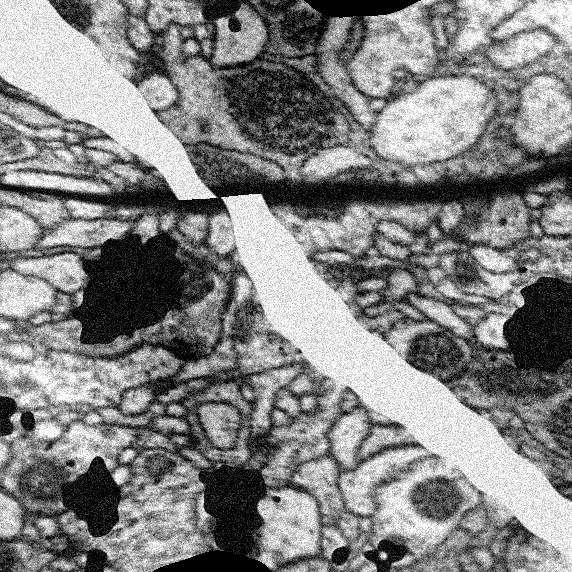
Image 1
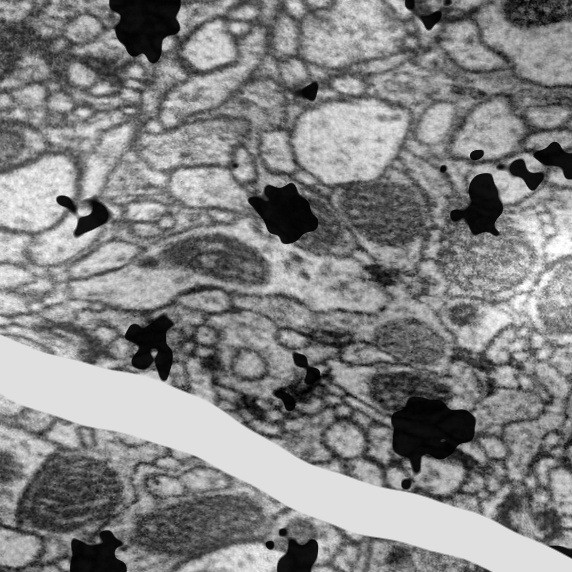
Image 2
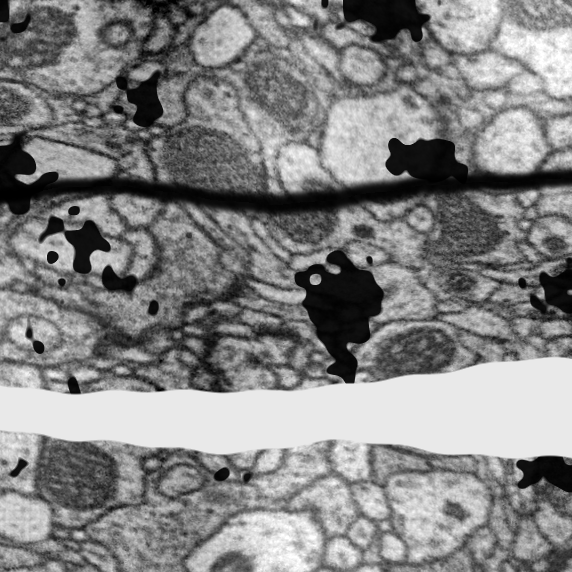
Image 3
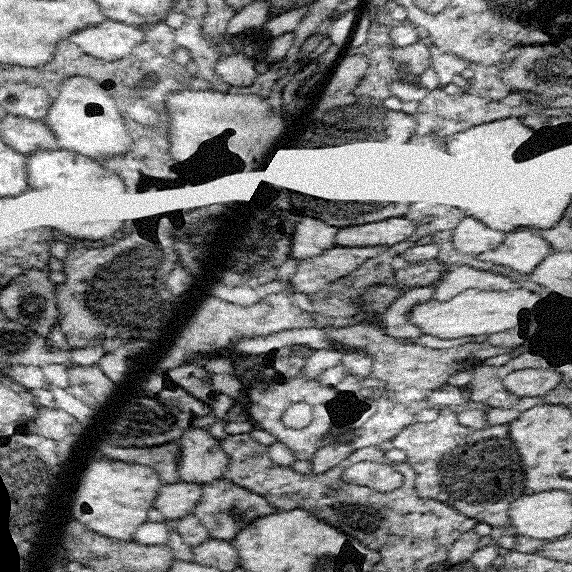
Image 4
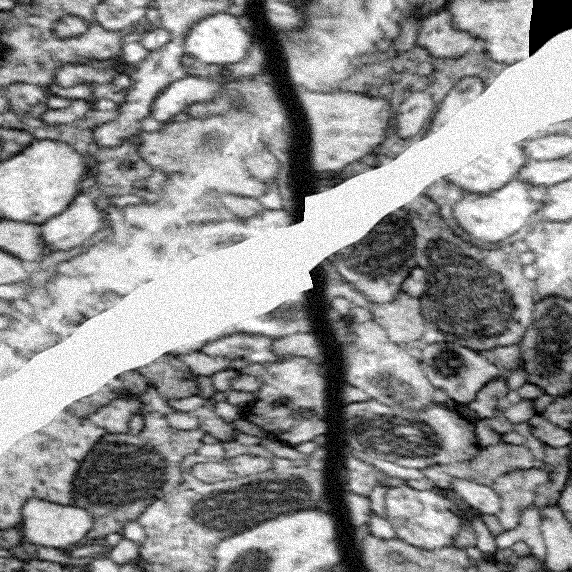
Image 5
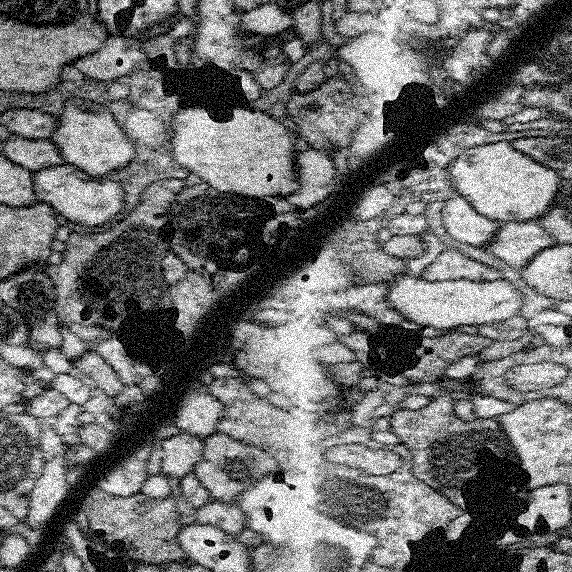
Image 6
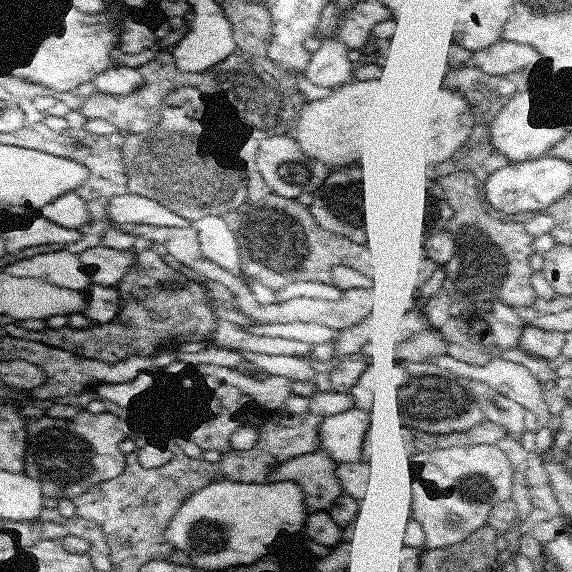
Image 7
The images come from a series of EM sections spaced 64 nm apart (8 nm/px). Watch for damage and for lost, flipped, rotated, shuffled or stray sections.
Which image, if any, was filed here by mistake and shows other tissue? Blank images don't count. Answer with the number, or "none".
none

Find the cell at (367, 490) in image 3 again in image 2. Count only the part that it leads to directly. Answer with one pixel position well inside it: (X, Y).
(367, 474)

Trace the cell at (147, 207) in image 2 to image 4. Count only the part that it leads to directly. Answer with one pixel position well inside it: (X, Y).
(417, 254)

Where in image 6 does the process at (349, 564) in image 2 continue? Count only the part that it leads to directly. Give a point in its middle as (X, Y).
(191, 491)

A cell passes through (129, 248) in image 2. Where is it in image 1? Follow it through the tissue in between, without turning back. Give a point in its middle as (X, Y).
(65, 272)

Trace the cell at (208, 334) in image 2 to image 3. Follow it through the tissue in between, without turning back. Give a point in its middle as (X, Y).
(230, 327)

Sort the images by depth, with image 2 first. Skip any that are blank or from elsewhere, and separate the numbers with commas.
2, 5, 6, 4, 3, 7, 1

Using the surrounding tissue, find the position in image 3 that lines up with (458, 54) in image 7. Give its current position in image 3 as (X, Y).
(441, 58)

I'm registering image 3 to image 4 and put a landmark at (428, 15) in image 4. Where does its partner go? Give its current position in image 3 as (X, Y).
(121, 52)

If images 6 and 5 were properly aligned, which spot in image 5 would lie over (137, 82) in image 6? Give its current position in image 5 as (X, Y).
(428, 62)

